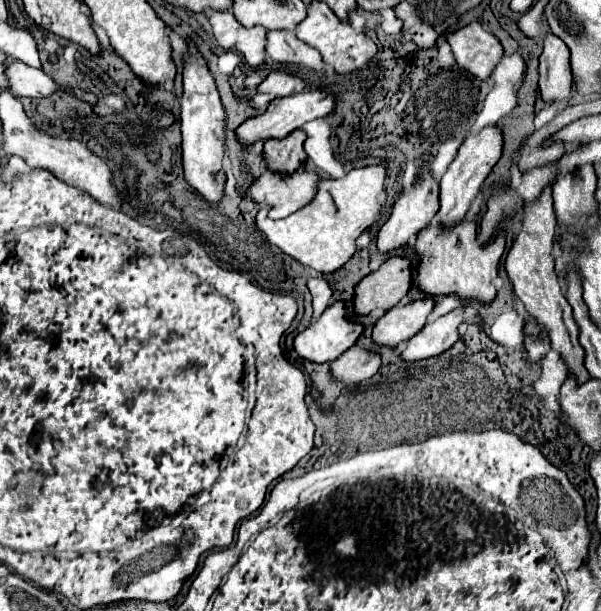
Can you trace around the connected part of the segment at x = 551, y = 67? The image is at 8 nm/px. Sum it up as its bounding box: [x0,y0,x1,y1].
[539,32,571,100]

